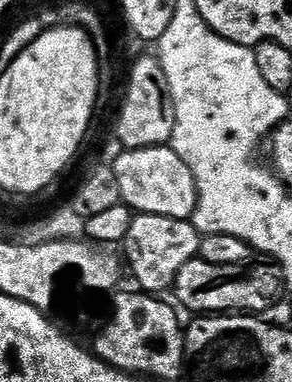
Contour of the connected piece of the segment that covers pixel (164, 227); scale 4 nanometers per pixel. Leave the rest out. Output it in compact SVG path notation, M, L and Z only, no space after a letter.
M134 213L123 243L124 261L127 270L133 273L140 289L152 296L161 296L172 287L177 270L187 260L198 257L201 253L202 234L193 227L192 221L175 219L171 216Z

